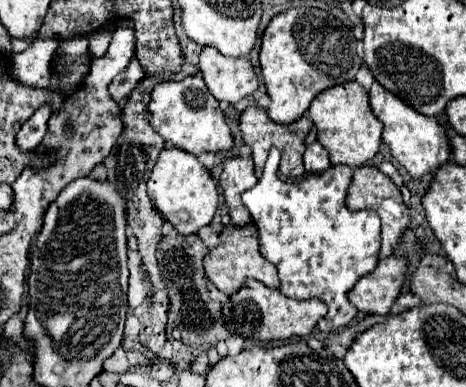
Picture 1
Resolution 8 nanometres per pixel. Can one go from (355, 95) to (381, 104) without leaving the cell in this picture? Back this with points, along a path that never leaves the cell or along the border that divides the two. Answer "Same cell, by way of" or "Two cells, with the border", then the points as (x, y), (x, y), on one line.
Two cells, with the border (369, 92), (370, 108), (372, 109), (372, 112), (380, 119), (380, 122), (383, 124), (383, 144)

